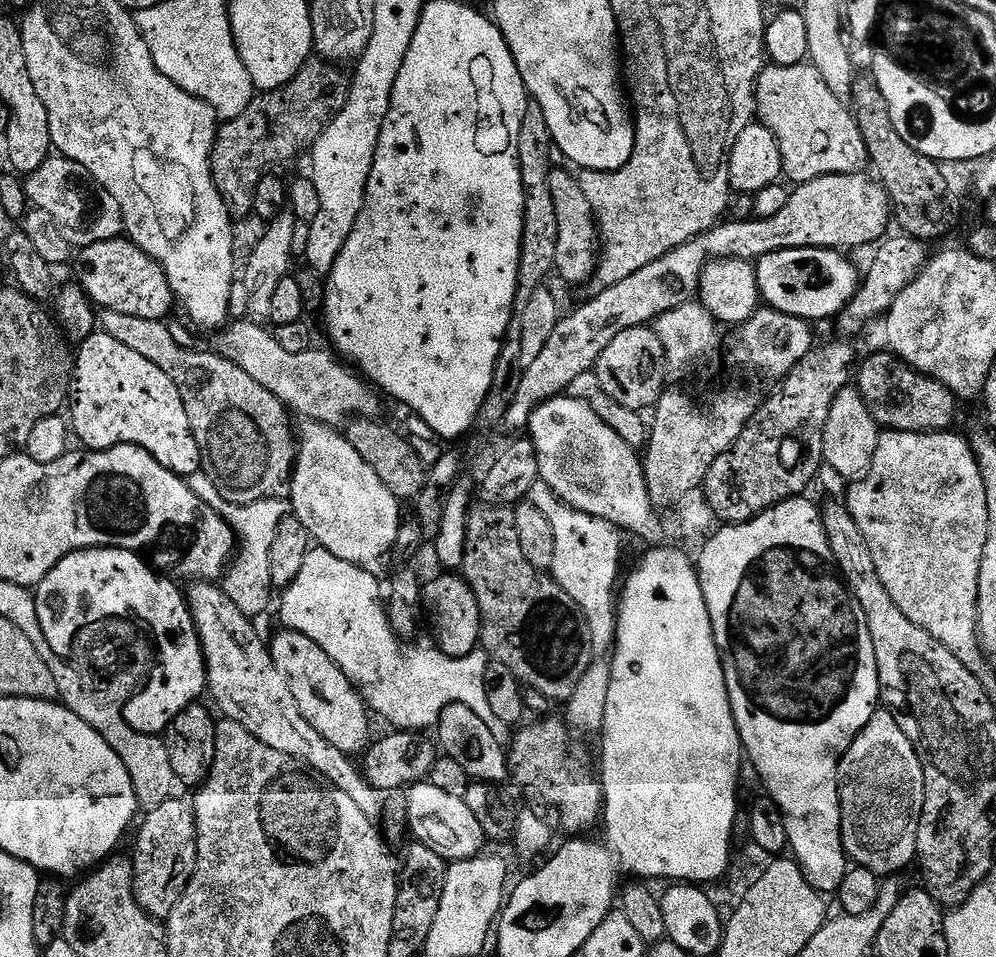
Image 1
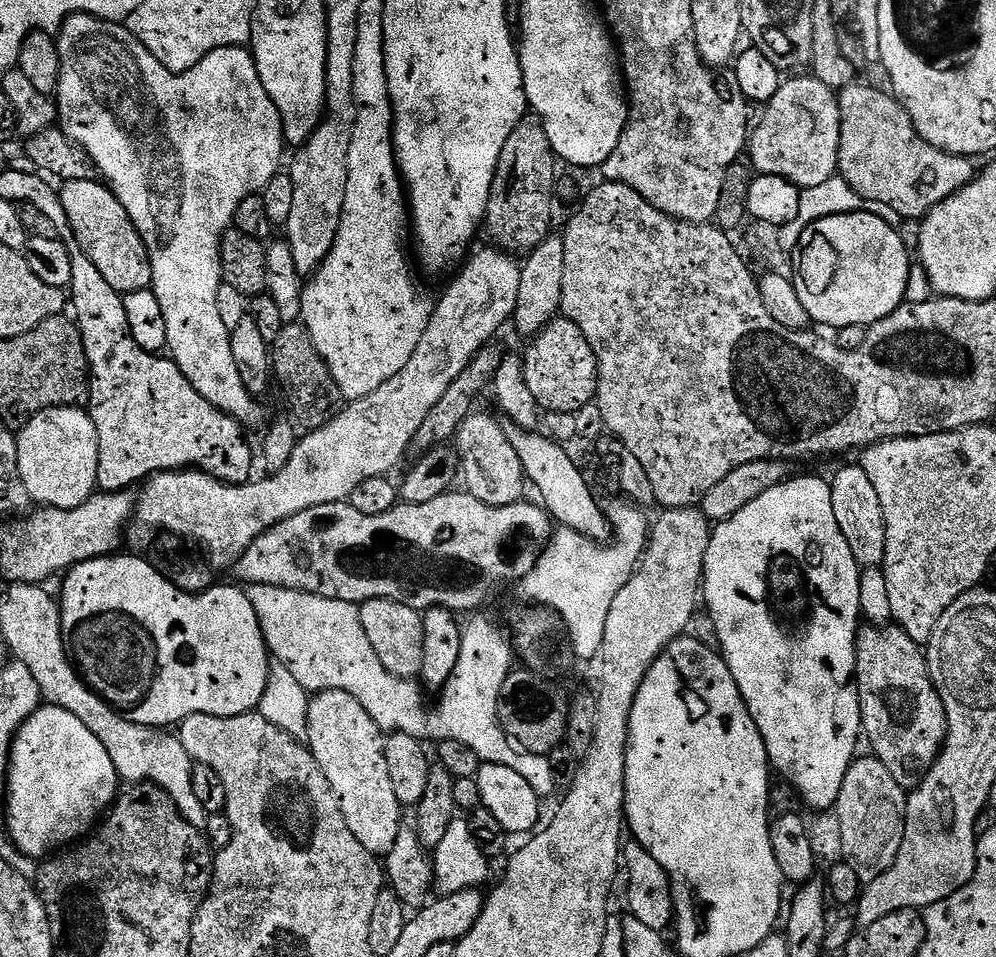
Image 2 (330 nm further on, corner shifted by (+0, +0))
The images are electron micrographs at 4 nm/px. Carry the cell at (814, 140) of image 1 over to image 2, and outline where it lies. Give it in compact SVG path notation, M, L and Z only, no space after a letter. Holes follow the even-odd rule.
M853 82L839 89L839 175L869 205L881 204L900 216L923 218L977 175L973 161L938 150L918 134L903 103L895 95Z

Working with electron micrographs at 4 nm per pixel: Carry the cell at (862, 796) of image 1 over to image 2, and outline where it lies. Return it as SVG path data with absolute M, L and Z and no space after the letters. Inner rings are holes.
M871 754L863 756L853 760L846 770L834 815L840 827L843 859L854 869L854 874L858 874L861 885L866 885L878 878L878 874L890 870L894 858L898 858L898 850L902 850L908 792L896 781L894 774L882 766L880 760Z

